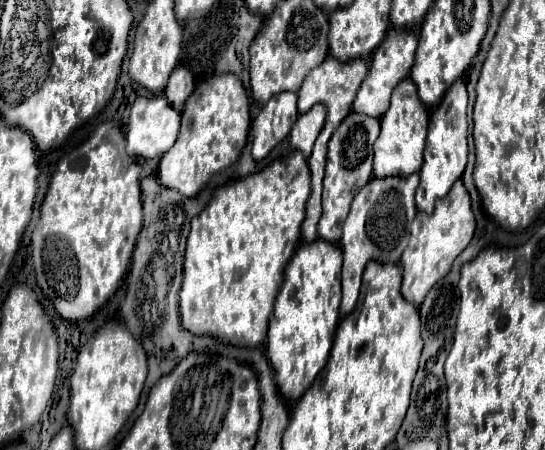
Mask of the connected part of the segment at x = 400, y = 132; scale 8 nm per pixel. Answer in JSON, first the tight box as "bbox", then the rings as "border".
{"bbox":[373,80,429,178],"border":[[[403,80],[391,96],[391,106],[381,118],[381,134],[375,144],[375,160],[373,160],[373,178],[393,178],[393,176],[411,176],[419,172],[423,164],[423,146],[427,136],[429,112],[423,108],[417,98],[415,84],[411,80]]]}

